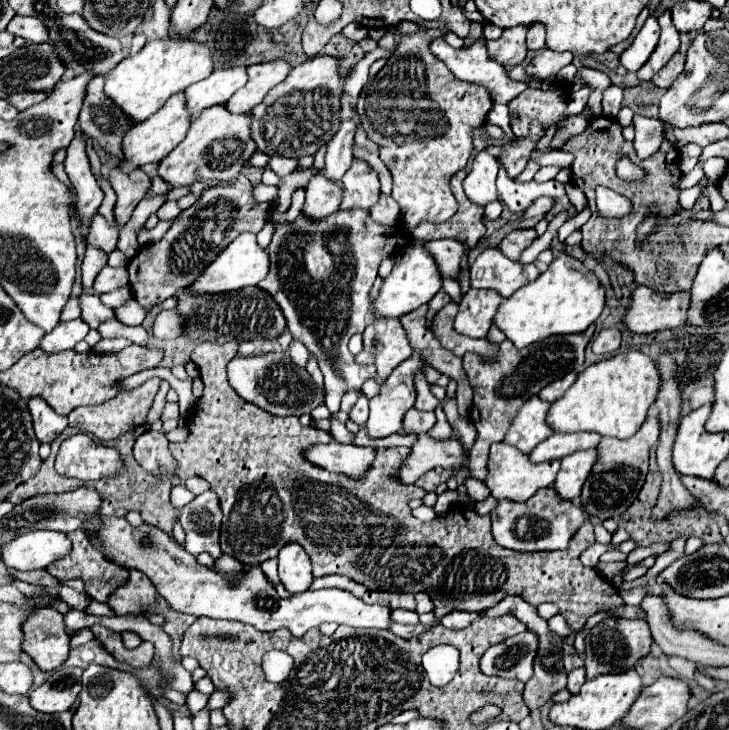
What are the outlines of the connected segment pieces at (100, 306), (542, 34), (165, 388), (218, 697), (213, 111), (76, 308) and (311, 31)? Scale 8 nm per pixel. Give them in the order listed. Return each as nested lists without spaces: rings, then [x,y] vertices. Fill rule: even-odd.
[[[82,293],[80,299],[82,299],[82,319],[90,327],[96,329],[106,319],[116,319],[116,313],[110,307],[104,307],[104,303],[100,303],[98,295],[86,295],[86,293]]]
[[[534,23],[532,31],[528,31],[528,49],[538,51],[546,45],[546,31],[542,23]]]
[[[161,380],[160,388],[157,395],[154,398],[152,407],[148,413],[146,423],[142,425],[145,430],[149,430],[151,425],[158,419],[160,419],[164,406],[166,404],[166,396],[170,390],[170,384],[166,380]]]
[[[214,691],[214,693],[210,695],[210,699],[208,699],[206,709],[212,713],[214,709],[222,709],[226,703],[228,703],[228,695],[222,693],[222,691]]]
[[[224,105],[208,107],[208,111],[202,111],[200,117],[192,121],[192,129],[188,131],[186,139],[160,161],[158,175],[174,187],[190,185],[194,181],[206,181],[206,179],[210,181],[236,179],[242,167],[248,165],[250,157],[258,151],[256,143],[252,143],[250,121],[252,121],[252,113],[236,115],[228,111],[228,107]]]
[[[72,297],[72,299],[66,303],[64,311],[62,311],[62,321],[70,321],[70,319],[76,319],[76,317],[80,317],[80,299]]]
[[[314,19],[308,23],[308,27],[304,29],[302,33],[302,47],[304,47],[304,53],[308,57],[316,55],[322,51],[322,47],[326,45],[326,41],[330,39],[330,25],[324,27],[324,25],[318,25]]]

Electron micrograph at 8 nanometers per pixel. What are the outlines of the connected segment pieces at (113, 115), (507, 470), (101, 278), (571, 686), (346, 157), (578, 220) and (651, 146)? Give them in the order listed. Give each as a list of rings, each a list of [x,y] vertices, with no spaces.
[[[94,77],[86,87],[78,125],[90,139],[96,139],[102,149],[124,159],[122,139],[136,123],[132,123],[132,119],[104,95],[104,77]]]
[[[500,441],[500,443],[492,443],[490,447],[490,459],[488,459],[488,477],[486,477],[486,485],[490,489],[490,493],[496,499],[512,499],[512,501],[524,501],[530,499],[536,489],[542,487],[550,487],[556,479],[556,471],[560,469],[560,461],[548,461],[548,463],[532,463],[528,455],[516,451],[516,447]]]
[[[106,265],[94,281],[94,289],[96,289],[98,295],[100,293],[110,293],[110,291],[122,287],[122,285],[128,285],[128,269],[126,267],[124,269],[122,267],[114,269],[114,267]]]
[[[578,667],[568,675],[568,691],[572,695],[576,695],[576,691],[580,691],[580,687],[586,683],[586,669]]]
[[[342,121],[340,131],[328,143],[324,175],[332,181],[340,181],[342,175],[352,165],[352,159],[354,159],[354,155],[352,155],[354,131],[356,131],[356,125],[352,121]]]
[[[587,205],[581,213],[577,213],[576,216],[568,221],[566,221],[562,227],[560,227],[558,231],[557,238],[561,241],[564,242],[564,240],[576,231],[577,229],[580,229],[582,225],[584,225],[588,219],[591,216],[591,211],[589,209],[589,206]]]
[[[634,115],[634,127],[636,127],[636,137],[634,137],[634,147],[640,159],[650,157],[654,151],[658,151],[662,137],[664,137],[664,124],[659,119],[650,119],[642,115]]]

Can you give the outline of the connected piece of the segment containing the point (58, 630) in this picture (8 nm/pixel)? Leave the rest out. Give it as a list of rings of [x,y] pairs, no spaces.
[[[48,607],[32,613],[24,621],[24,645],[22,651],[28,653],[42,671],[60,667],[68,659],[70,635],[64,625],[64,613]]]

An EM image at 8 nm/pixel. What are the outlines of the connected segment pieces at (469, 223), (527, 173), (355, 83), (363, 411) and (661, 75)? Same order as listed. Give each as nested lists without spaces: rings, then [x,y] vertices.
[[[463,169],[452,176],[450,187],[458,201],[458,211],[444,223],[436,223],[436,233],[426,233],[426,239],[440,239],[440,237],[452,237],[460,243],[464,243],[468,249],[474,249],[478,241],[486,233],[484,225],[484,211],[480,205],[472,203],[462,187],[462,182],[467,172]]]
[[[530,160],[524,169],[524,171],[518,175],[514,180],[519,183],[525,183],[533,180],[535,174],[540,169],[540,165],[536,163],[536,161]]]
[[[378,47],[378,49],[372,51],[372,53],[368,53],[368,55],[352,69],[352,73],[348,75],[348,79],[344,81],[344,91],[356,99],[356,97],[360,95],[362,87],[368,83],[368,67],[370,67],[378,57],[386,57],[386,59],[388,59],[390,55],[392,55],[392,51],[382,49],[382,47]]]
[[[360,393],[354,409],[350,411],[350,419],[356,421],[356,423],[360,423],[360,425],[366,423],[366,419],[368,419],[368,397],[366,395]]]
[[[676,53],[676,55],[652,77],[652,83],[658,85],[658,87],[668,89],[668,87],[674,83],[674,79],[682,73],[682,69],[684,69],[684,55]]]

